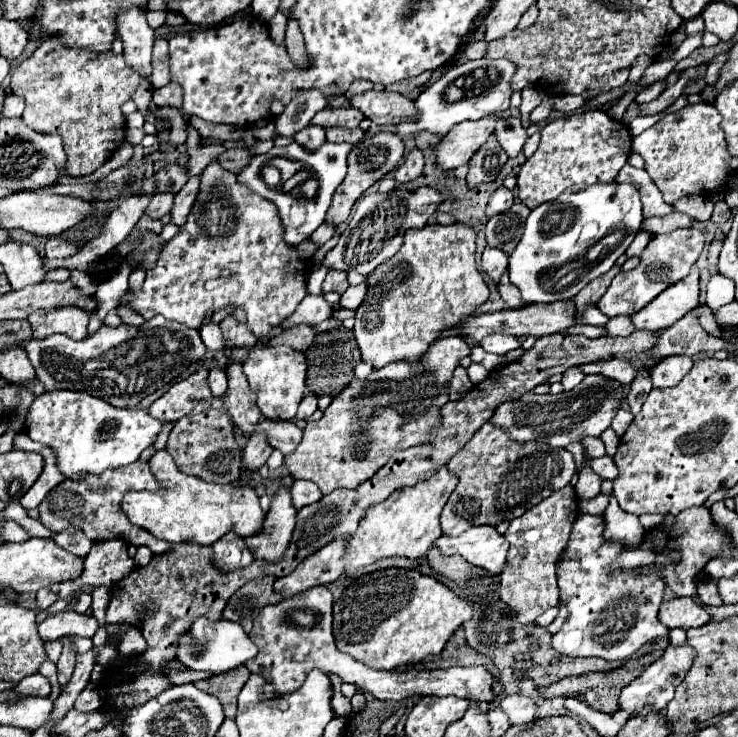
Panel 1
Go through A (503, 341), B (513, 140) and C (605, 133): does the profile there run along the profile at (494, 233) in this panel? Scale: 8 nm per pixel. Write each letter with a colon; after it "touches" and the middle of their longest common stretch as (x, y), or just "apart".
A: apart
B: apart
C: touches (525, 205)

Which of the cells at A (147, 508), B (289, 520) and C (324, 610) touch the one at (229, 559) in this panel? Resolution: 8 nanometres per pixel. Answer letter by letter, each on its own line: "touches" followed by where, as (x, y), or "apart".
A: touches (226, 534)
B: touches (249, 548)
C: apart

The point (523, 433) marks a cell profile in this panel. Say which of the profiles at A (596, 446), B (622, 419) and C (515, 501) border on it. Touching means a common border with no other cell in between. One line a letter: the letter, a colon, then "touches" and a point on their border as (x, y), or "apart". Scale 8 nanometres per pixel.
A: touches (589, 435)
B: touches (614, 416)
C: touches (525, 441)

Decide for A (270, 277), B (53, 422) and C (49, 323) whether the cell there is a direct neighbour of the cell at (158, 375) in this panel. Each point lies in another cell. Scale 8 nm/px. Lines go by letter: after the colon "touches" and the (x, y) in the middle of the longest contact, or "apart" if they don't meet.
A: touches (173, 320)
B: touches (92, 395)
C: touches (59, 333)

